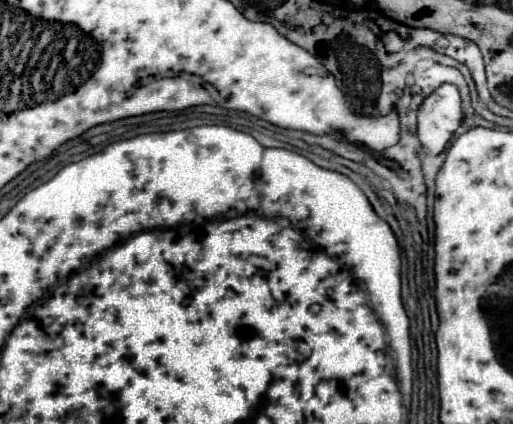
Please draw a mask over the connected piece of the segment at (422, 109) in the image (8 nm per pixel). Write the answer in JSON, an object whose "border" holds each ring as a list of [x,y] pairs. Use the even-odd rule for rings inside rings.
{"border":[[[453,84],[439,86],[423,100],[417,112],[417,136],[421,146],[433,156],[441,154],[453,132],[459,128],[461,118],[459,90]]]}

